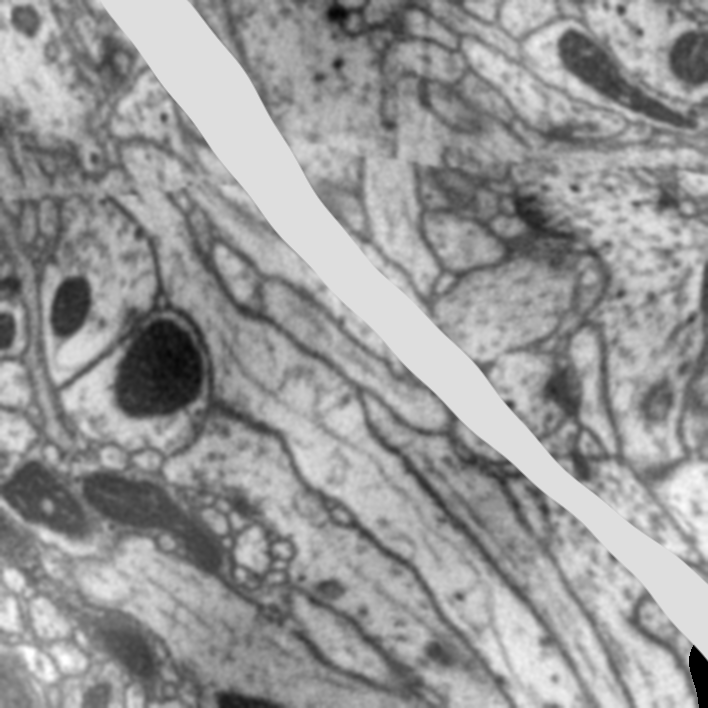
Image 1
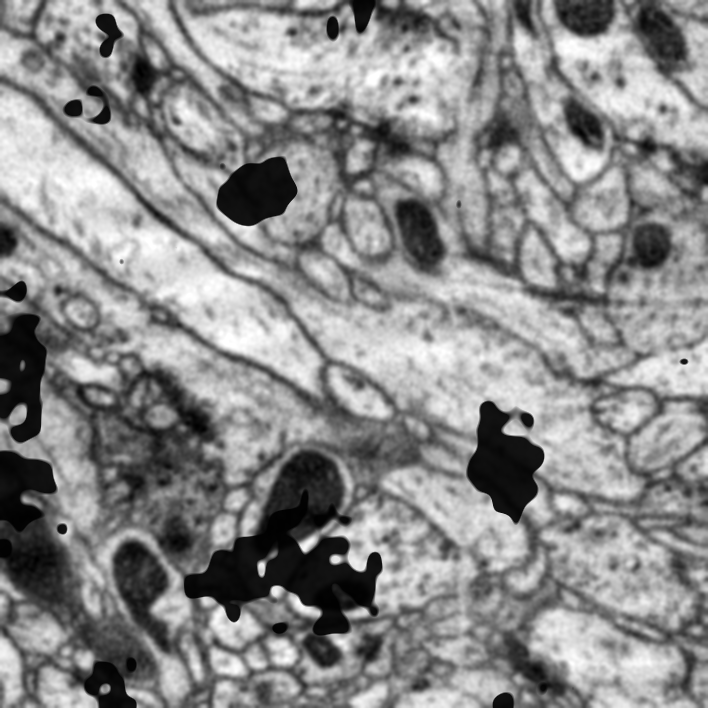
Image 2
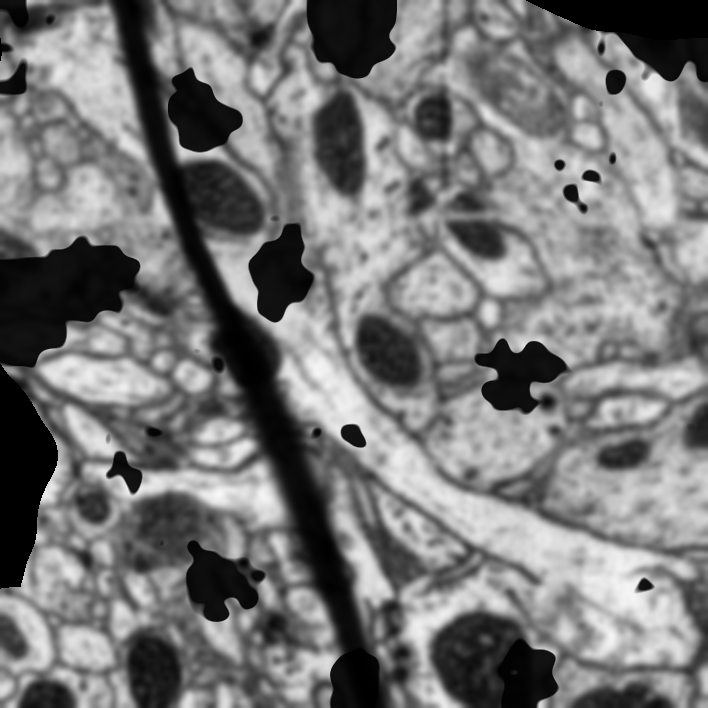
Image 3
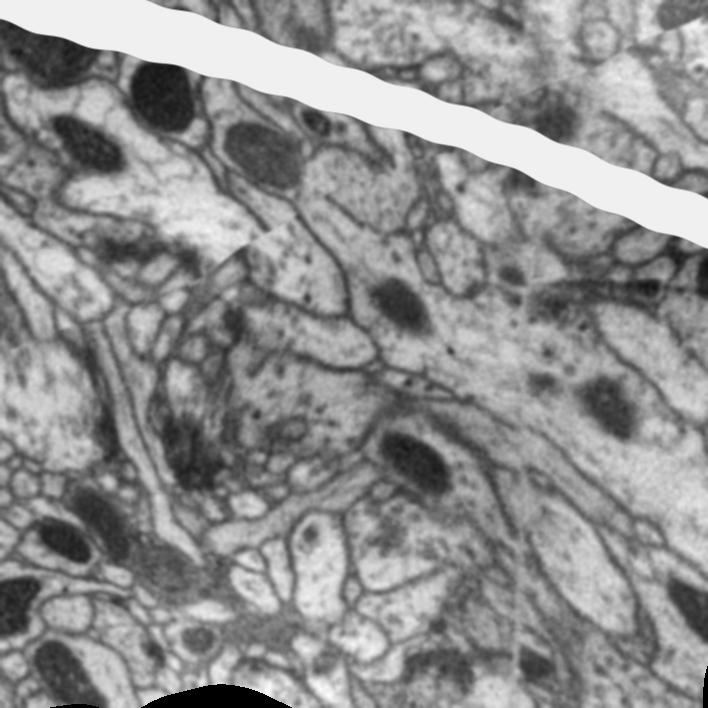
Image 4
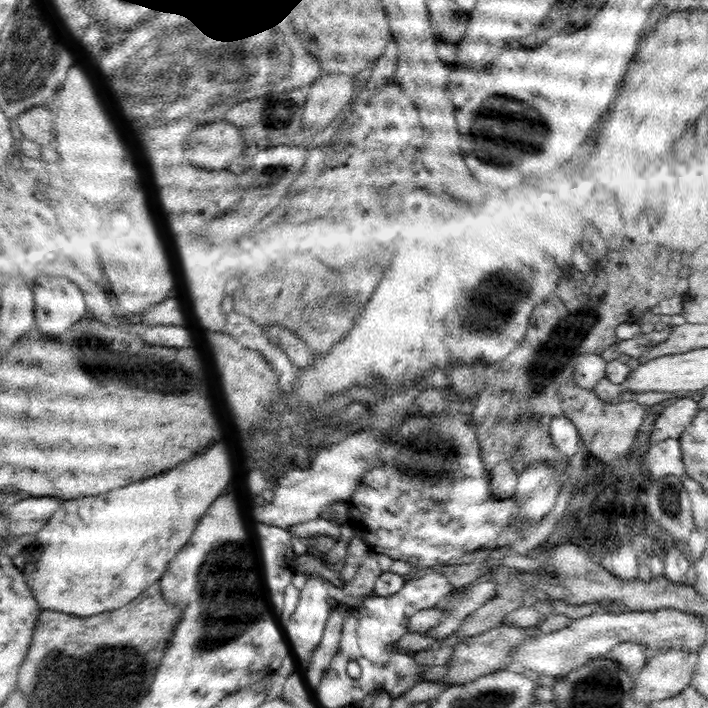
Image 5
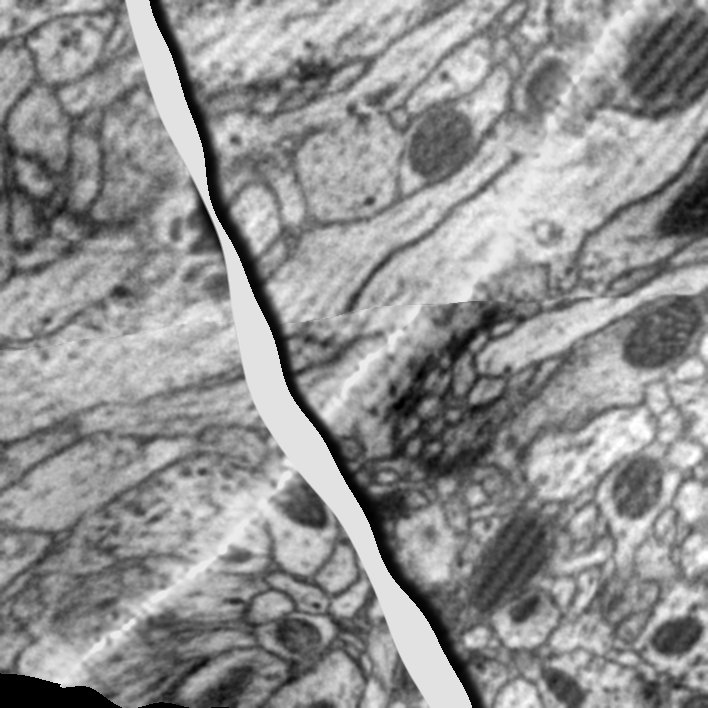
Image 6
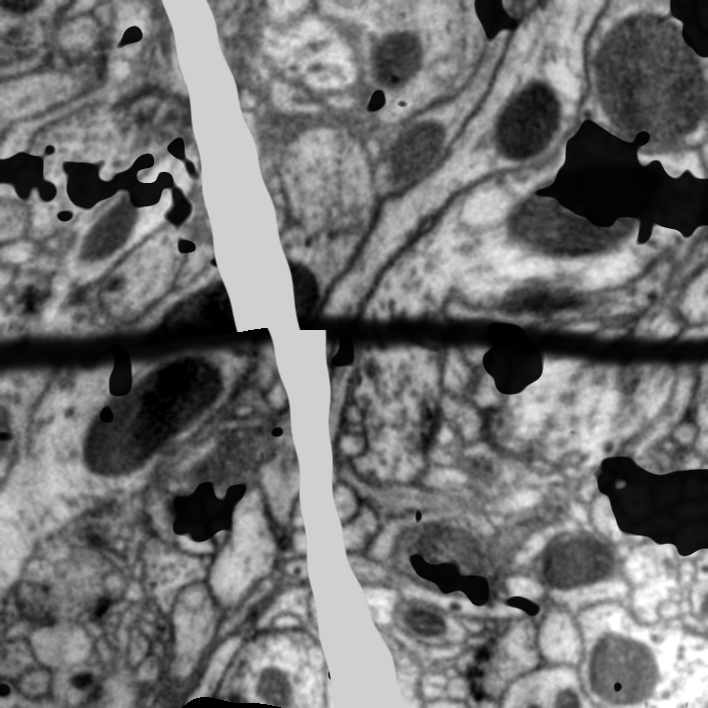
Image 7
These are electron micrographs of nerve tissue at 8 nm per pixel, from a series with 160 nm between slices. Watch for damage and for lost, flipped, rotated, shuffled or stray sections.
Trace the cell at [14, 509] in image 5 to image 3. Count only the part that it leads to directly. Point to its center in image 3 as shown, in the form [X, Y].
[681, 567]

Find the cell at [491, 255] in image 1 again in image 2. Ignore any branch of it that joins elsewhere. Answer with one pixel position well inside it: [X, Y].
[369, 234]

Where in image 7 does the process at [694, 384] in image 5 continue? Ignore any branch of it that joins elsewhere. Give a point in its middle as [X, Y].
[251, 554]

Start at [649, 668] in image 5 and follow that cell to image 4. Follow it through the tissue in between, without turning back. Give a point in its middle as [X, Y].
[70, 614]

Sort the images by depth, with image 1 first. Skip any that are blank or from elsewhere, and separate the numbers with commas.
1, 2, 6, 4, 7, 3, 5

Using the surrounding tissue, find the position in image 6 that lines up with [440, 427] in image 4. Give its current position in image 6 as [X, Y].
[201, 419]

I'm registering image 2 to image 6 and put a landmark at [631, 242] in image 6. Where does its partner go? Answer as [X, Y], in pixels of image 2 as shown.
[14, 248]

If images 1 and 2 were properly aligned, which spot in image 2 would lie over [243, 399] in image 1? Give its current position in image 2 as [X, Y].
[294, 405]

